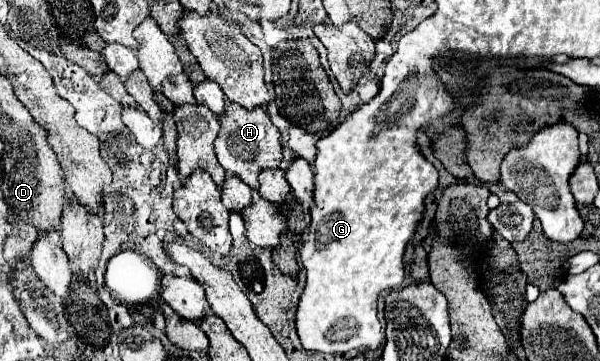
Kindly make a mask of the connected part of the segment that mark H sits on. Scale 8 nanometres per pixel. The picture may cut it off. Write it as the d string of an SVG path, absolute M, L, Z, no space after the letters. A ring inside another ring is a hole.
M227 103L225 113L219 117L219 123L221 123L221 131L219 131L219 137L215 139L215 153L221 167L227 171L227 175L239 177L253 191L257 191L261 169L275 169L283 159L279 129L271 123L263 107L247 111L237 103Z

